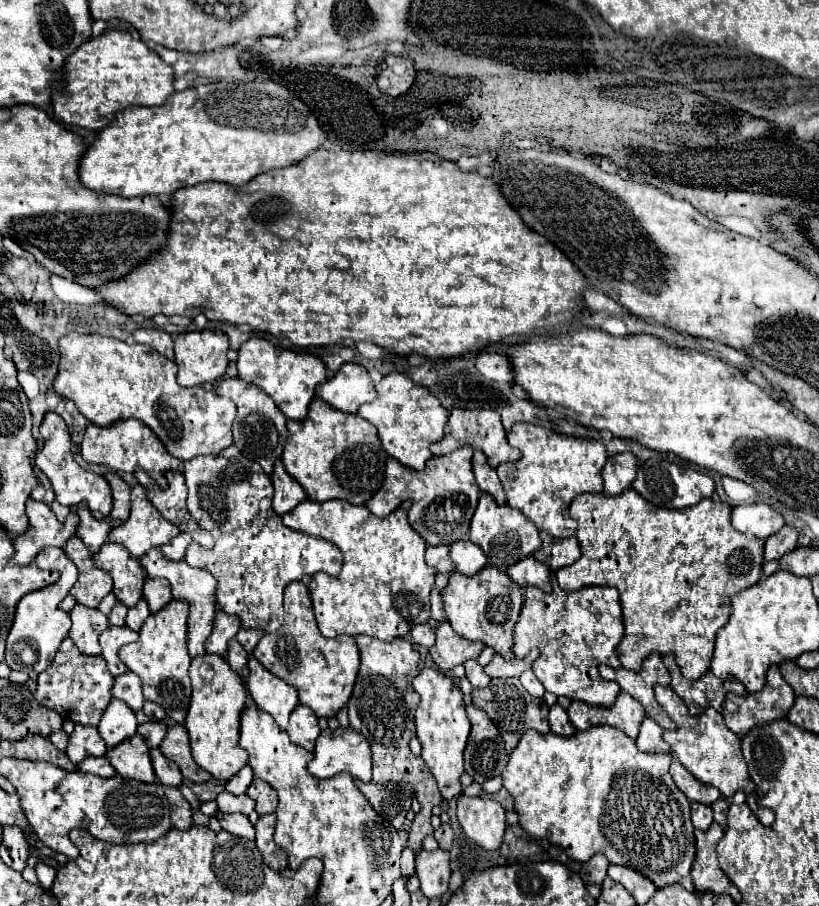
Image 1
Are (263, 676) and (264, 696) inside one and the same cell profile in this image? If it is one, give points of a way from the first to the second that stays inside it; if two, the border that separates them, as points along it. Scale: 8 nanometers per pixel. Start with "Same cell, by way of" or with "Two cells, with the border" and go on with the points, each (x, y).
Same cell, by way of (265, 686)

